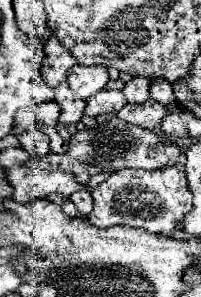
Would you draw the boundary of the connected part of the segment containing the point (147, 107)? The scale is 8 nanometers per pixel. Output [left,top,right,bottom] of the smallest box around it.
[117,100,167,134]

